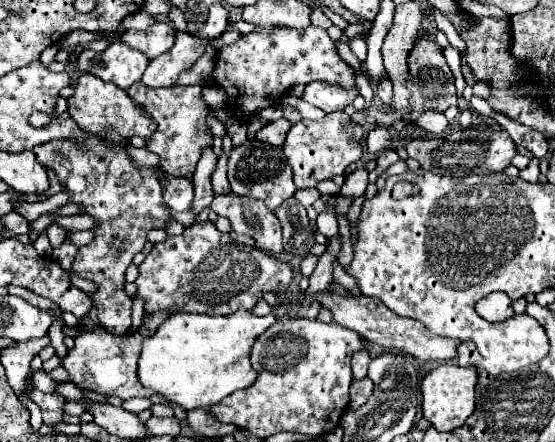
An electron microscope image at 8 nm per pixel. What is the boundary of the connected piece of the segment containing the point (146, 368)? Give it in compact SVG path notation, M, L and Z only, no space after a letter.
M236 311L232 315L172 313L158 331L144 341L138 379L144 387L164 395L186 411L198 407L208 409L226 395L248 389L256 381L256 371L250 365L250 347L274 321L276 315L272 313L256 317L250 311Z

